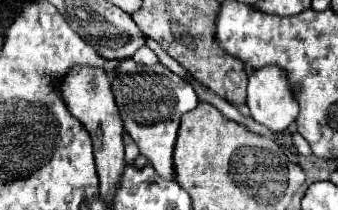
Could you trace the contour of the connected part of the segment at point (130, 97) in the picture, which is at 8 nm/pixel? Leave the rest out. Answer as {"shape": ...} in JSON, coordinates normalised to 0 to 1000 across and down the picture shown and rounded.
{"shape":[[[367,281],[361,310],[331,348],[331,433],[367,576],[367,614],[396,662],[414,729],[444,757],[473,843],[515,852],[521,833],[509,729],[521,690],[533,557],[586,500],[586,462],[568,405],[473,300],[408,310],[391,281]]]}

